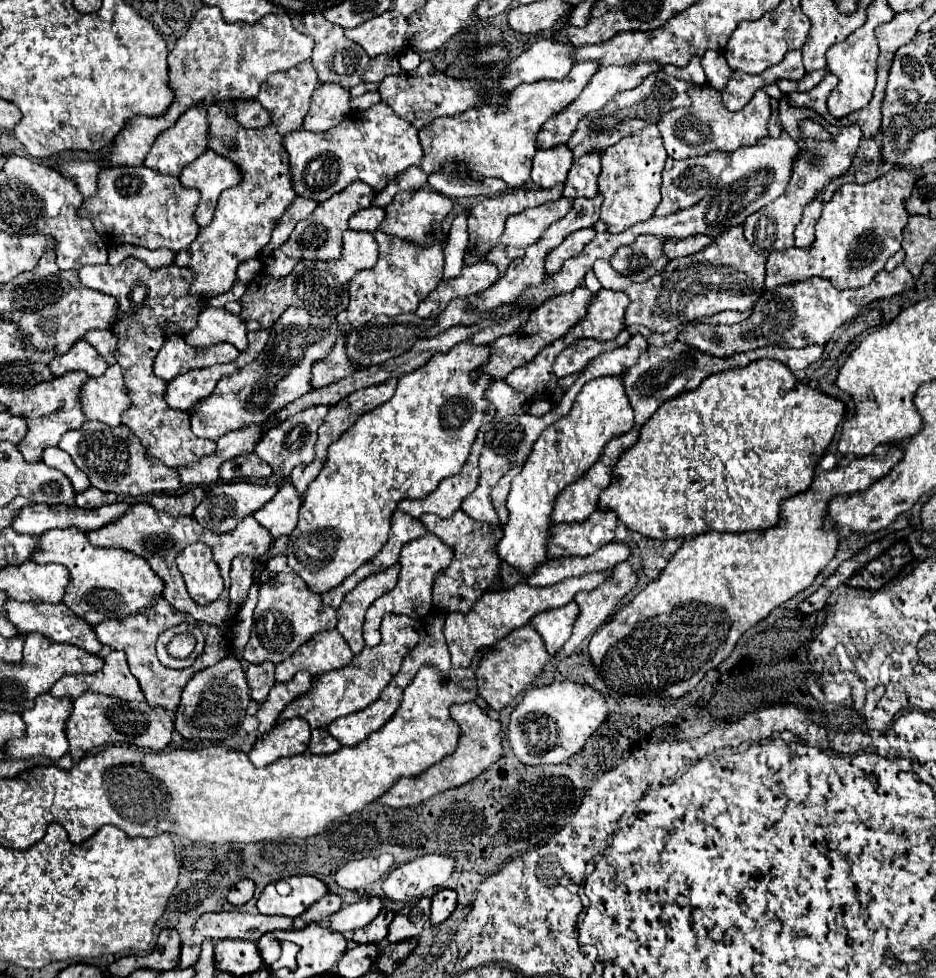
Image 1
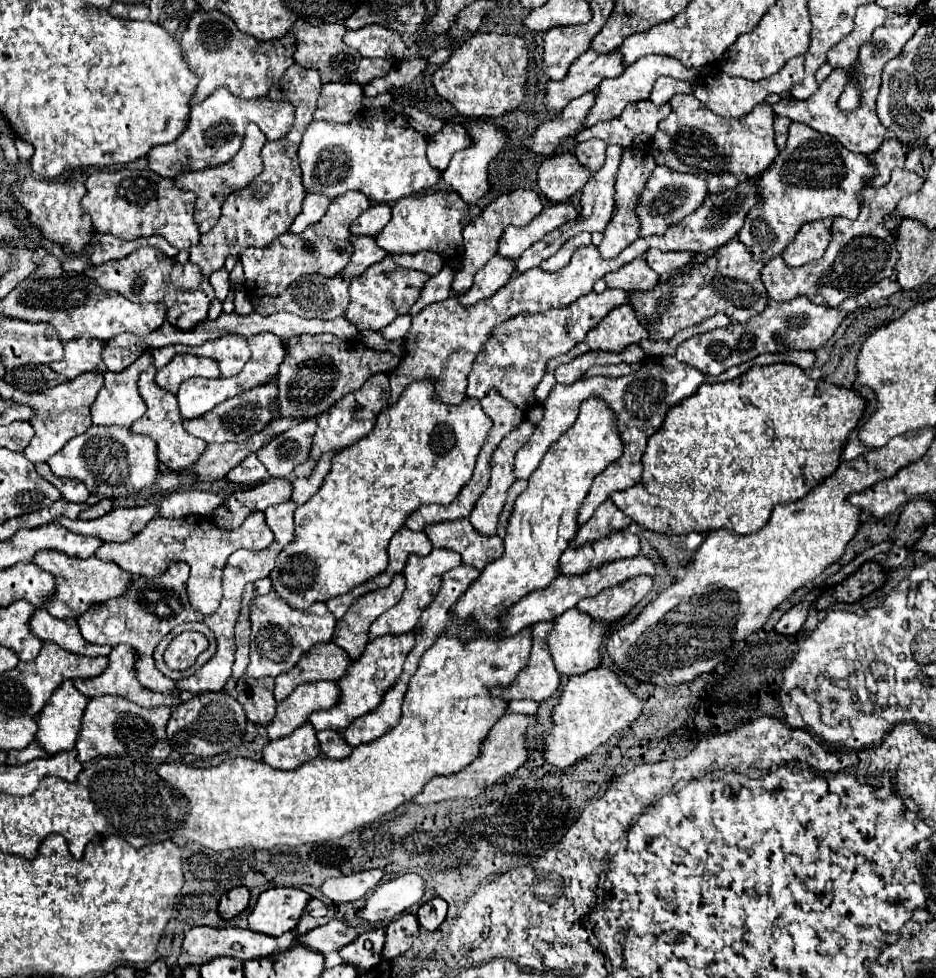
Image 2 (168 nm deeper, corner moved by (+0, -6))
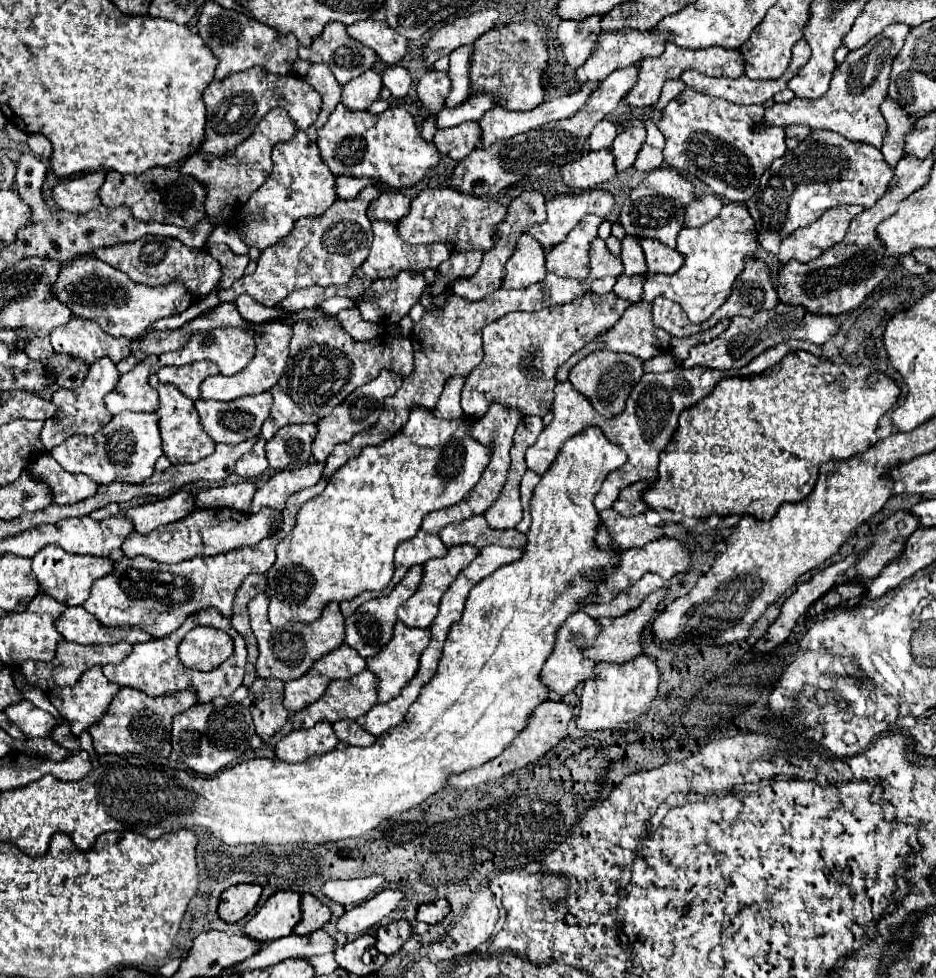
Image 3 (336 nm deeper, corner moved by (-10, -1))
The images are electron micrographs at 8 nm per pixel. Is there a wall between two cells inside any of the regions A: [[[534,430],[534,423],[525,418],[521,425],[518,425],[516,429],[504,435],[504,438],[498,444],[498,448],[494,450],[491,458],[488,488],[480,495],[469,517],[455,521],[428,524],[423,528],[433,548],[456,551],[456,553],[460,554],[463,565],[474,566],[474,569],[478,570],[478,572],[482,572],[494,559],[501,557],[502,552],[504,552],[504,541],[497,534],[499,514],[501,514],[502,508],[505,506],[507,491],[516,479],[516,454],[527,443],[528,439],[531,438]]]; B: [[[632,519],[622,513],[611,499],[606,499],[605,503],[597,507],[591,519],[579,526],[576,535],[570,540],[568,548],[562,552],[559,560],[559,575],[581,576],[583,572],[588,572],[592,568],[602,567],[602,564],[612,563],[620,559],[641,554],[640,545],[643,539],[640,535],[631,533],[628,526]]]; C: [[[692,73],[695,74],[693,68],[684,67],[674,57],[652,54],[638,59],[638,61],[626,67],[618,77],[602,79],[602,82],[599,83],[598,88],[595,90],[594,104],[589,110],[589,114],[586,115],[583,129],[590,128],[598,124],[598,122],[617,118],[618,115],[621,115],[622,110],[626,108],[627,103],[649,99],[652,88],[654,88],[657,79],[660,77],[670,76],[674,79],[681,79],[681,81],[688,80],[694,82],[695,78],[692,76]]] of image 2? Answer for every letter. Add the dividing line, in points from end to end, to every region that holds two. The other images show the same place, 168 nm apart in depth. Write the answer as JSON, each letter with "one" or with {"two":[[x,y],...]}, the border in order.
{"A":{"two":[[467,517],[469,522],[483,534],[497,534]]},"B":{"two":[[627,528],[616,530],[580,547],[568,546]]},"C":"one"}

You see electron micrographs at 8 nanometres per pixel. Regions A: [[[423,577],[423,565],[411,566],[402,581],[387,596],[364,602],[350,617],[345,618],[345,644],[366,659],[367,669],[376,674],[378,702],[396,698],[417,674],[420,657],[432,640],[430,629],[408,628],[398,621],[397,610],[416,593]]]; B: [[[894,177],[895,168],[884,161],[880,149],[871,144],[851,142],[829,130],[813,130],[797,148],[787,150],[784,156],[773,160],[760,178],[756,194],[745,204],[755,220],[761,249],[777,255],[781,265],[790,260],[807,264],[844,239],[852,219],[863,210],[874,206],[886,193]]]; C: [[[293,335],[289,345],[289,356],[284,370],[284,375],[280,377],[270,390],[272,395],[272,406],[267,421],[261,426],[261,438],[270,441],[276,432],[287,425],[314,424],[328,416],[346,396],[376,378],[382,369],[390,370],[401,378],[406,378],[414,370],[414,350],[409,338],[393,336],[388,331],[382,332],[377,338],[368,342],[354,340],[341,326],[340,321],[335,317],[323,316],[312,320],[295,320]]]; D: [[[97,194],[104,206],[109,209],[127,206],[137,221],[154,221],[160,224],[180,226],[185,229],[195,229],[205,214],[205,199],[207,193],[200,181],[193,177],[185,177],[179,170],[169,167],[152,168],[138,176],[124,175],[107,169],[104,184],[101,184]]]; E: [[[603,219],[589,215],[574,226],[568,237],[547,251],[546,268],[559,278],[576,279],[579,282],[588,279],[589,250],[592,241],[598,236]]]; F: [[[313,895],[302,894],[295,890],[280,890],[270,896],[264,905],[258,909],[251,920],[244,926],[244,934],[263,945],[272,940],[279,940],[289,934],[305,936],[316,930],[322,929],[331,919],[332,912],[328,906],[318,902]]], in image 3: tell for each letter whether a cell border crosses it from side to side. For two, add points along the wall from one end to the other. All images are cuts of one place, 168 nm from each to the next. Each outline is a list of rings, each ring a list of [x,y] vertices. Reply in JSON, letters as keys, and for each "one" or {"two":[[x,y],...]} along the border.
{"A":{"two":[[397,620],[391,638],[377,653],[366,659]]},"B":{"two":[[865,208],[845,203],[831,207],[808,225],[792,232],[778,246],[777,254]]},"C":"one","D":"one","E":"one","F":{"two":[[301,895],[299,902],[301,916],[295,924],[293,932]]}}

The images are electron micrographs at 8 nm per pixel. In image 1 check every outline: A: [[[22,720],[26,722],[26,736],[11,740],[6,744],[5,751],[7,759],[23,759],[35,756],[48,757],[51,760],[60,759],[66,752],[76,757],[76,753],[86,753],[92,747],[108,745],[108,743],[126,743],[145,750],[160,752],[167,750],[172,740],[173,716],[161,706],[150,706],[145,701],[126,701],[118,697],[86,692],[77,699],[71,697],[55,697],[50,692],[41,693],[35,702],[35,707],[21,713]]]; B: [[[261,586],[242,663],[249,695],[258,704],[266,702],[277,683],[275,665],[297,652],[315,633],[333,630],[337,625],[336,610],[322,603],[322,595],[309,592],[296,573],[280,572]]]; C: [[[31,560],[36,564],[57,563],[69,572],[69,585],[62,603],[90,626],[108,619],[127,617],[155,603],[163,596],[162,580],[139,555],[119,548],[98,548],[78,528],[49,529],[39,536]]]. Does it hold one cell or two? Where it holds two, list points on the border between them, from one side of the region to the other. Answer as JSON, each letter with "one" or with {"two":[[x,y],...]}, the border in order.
{"A":{"two":[[73,699],[71,712],[65,727],[69,751]]},"B":{"two":[[244,663],[258,664],[268,662],[274,665]]},"C":"one"}

